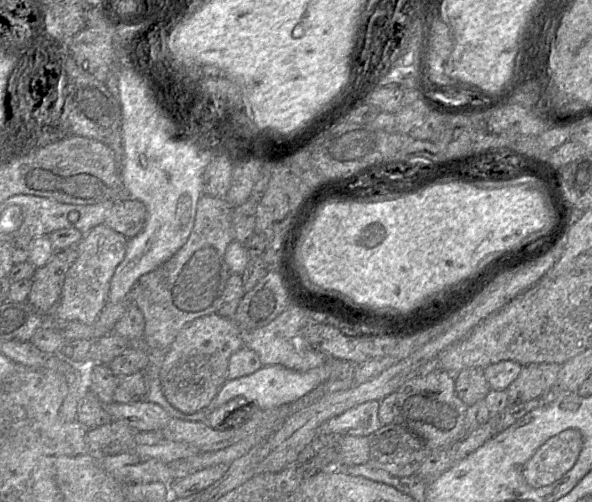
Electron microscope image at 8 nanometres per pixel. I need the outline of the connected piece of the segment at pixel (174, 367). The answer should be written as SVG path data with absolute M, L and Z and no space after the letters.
M211 313L186 324L162 354L160 382L166 399L185 414L206 408L228 381L231 355L243 346L242 329L233 318Z

